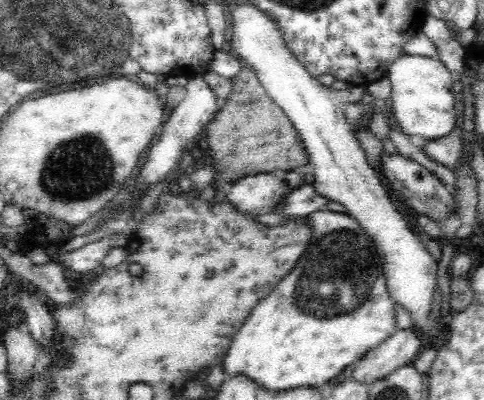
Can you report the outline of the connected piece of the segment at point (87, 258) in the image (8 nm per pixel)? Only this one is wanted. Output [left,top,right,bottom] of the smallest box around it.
[55,233,128,275]

